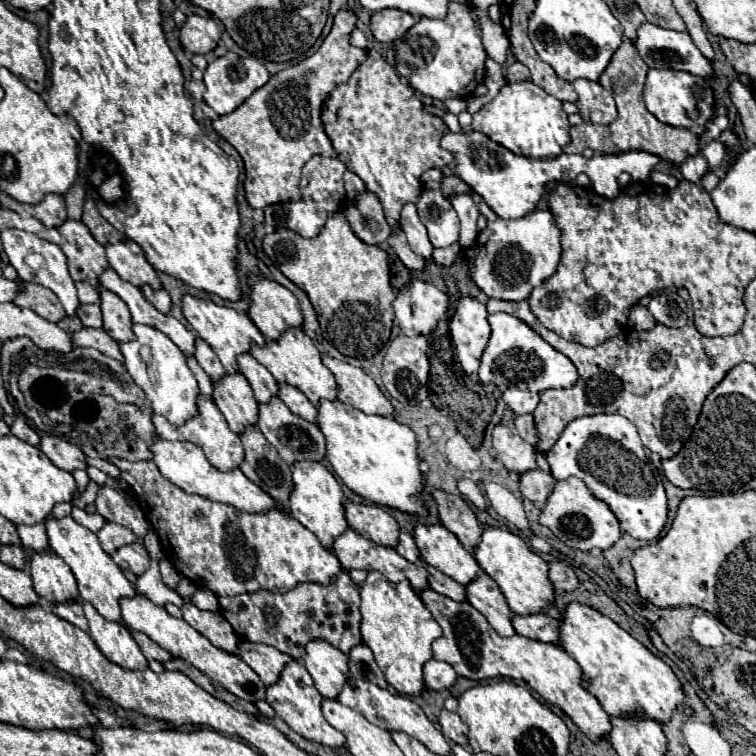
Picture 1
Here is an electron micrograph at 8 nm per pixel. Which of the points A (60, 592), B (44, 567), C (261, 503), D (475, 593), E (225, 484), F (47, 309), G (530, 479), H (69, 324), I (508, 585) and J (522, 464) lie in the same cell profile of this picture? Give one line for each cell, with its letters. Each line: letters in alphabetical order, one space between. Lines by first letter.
A B
C E
D
F
G
H
I
J

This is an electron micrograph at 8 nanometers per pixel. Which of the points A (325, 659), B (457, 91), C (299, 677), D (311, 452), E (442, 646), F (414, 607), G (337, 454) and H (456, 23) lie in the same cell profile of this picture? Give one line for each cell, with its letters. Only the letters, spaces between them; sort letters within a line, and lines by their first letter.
A
B H
C
D
E
F
G

